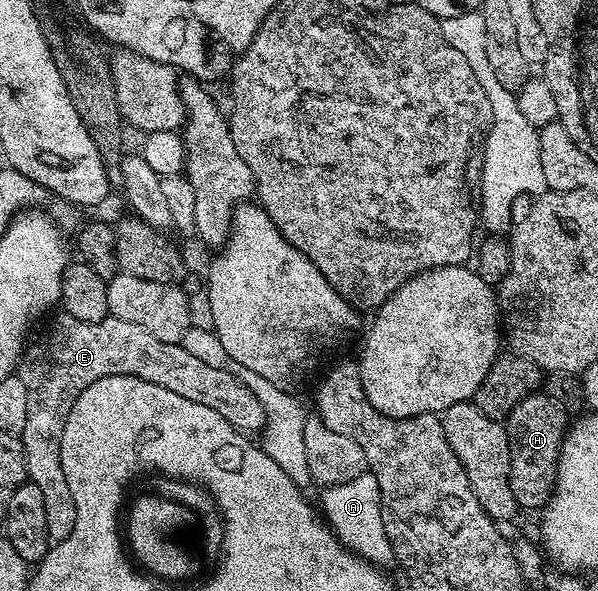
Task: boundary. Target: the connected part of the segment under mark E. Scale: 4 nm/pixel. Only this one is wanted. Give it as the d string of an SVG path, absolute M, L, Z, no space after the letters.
M59 313L59 318L50 326L50 335L46 342L31 341L22 351L22 360L18 363L16 376L28 388L28 420L24 420L24 428L20 435L24 448L24 464L26 477L36 488L40 488L40 496L44 496L44 508L51 512L57 510L73 511L72 496L68 492L68 482L64 480L64 472L60 468L60 436L64 432L64 420L76 404L80 392L88 388L96 380L104 380L104 376L136 376L140 380L148 380L148 384L160 384L160 388L168 388L168 392L176 392L176 396L184 396L184 400L196 400L196 404L205 404L212 412L220 412L228 424L232 424L239 432L261 431L266 424L266 412L253 395L232 372L212 368L204 364L199 357L177 342L161 342L152 336L140 324L132 324L128 320L120 320L107 316L99 322L81 322L70 314Z

